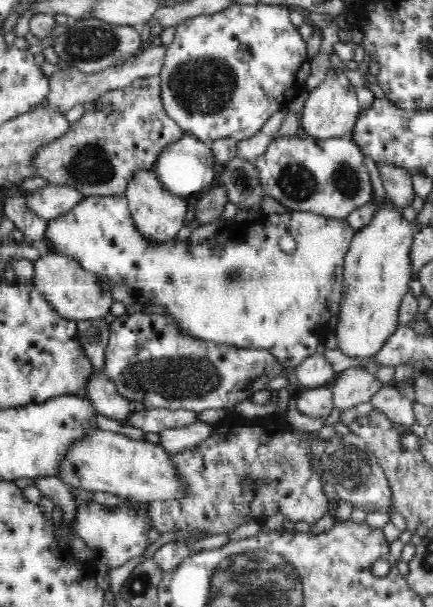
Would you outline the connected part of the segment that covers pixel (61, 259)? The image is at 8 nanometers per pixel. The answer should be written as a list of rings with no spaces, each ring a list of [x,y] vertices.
[[[44,253],[35,261],[35,272],[31,284],[42,290],[44,297],[54,306],[61,317],[69,320],[97,320],[109,314],[109,308],[116,302],[111,296],[110,281],[82,268],[71,256],[59,253]]]

